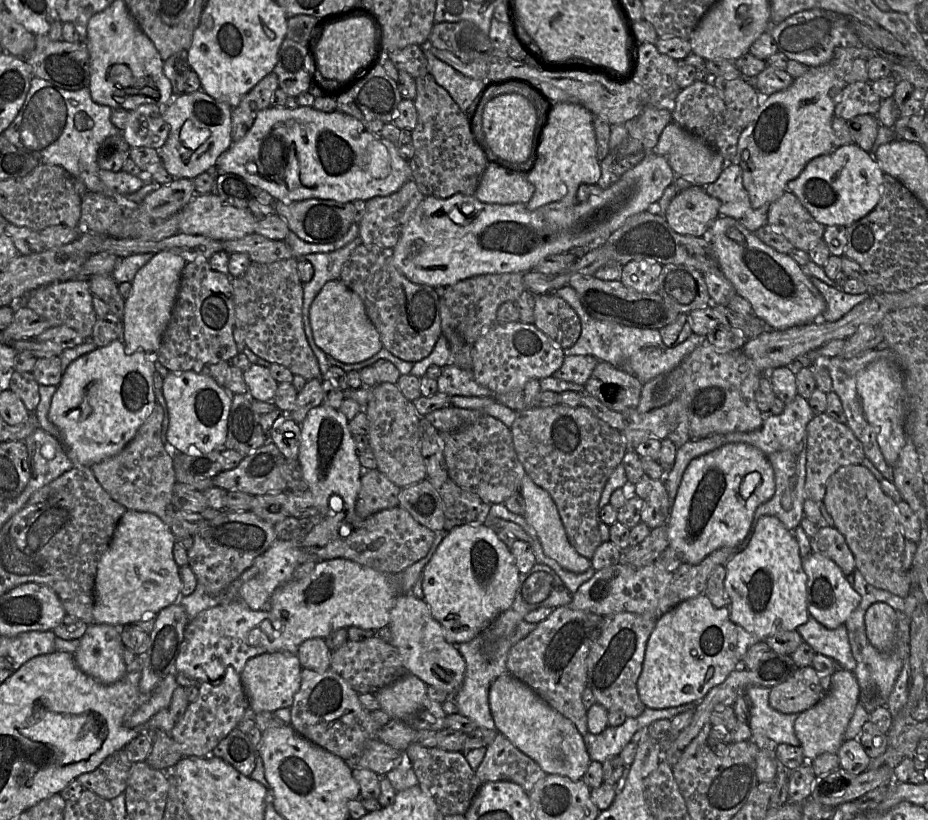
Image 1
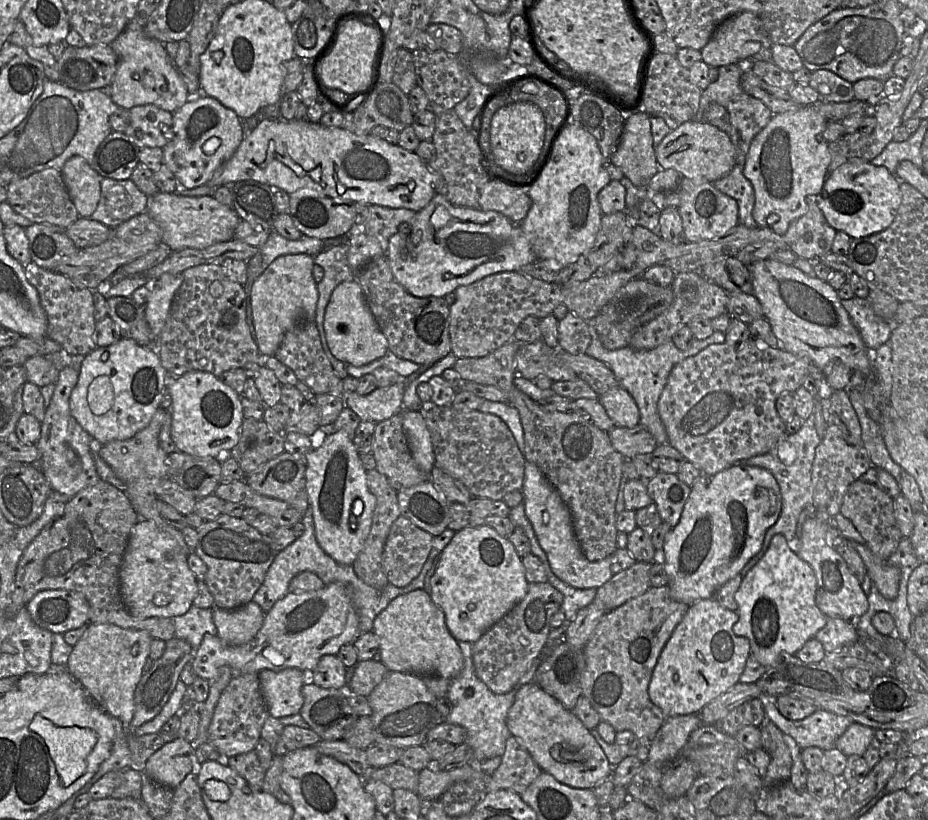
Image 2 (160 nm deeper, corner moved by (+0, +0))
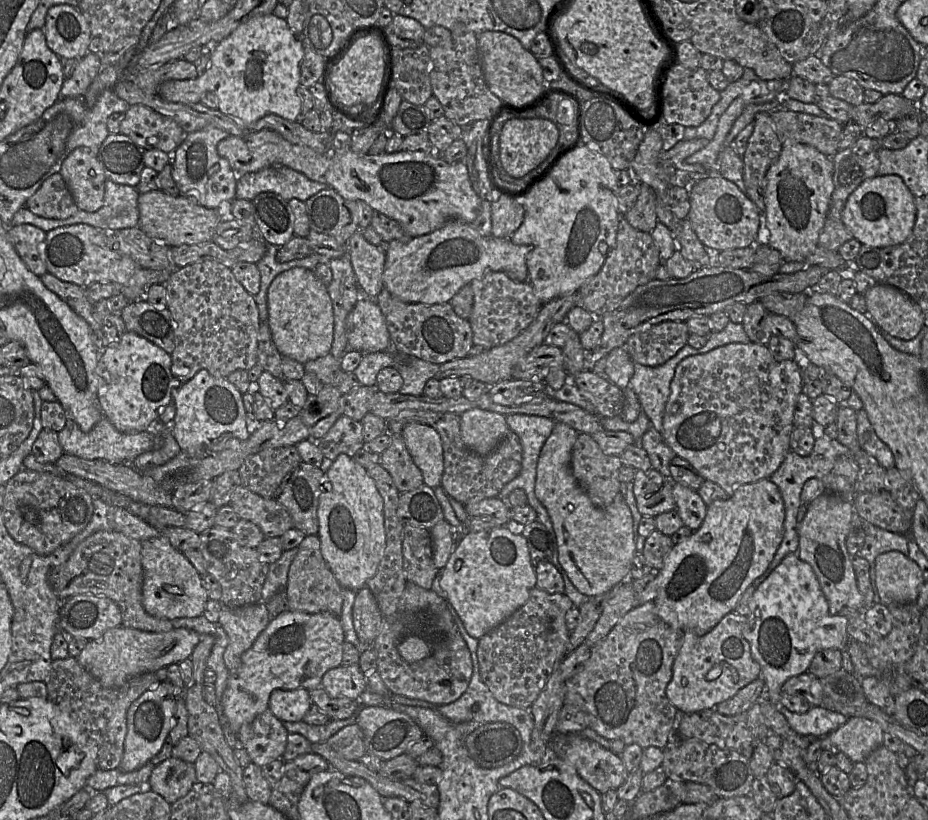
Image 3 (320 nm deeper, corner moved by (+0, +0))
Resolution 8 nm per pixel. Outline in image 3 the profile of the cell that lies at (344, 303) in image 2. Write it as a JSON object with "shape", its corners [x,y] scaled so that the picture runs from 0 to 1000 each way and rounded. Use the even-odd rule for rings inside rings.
{"shape":[[[388,363],[373,391],[375,422],[389,430],[416,428],[420,410],[404,363]]]}

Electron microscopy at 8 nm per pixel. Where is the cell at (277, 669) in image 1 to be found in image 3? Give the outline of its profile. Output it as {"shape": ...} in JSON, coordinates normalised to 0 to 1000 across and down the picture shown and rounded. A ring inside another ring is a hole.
{"shape":[[[328,839],[319,841],[296,840],[290,852],[290,865],[304,880],[327,879],[335,860],[334,844]]]}

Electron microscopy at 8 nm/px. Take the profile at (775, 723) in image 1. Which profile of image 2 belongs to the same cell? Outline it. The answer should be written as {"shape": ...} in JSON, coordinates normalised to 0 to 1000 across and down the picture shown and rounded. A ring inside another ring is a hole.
{"shape":[[[828,852],[821,856],[824,873],[833,880],[845,895],[856,901],[859,909],[864,912],[879,910],[888,916],[900,912],[902,901],[912,891],[920,880],[916,874],[900,871],[887,865],[880,865],[871,874],[863,878],[851,878],[846,876],[836,861],[835,852]]]}

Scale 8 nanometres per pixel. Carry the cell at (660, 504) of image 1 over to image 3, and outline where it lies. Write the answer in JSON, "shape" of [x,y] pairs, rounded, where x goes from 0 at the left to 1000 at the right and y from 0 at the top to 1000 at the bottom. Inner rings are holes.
{"shape":[[[724,589],[724,602],[727,622],[734,630],[737,641],[746,648],[752,646],[762,626],[762,616],[747,596],[732,589]]]}

